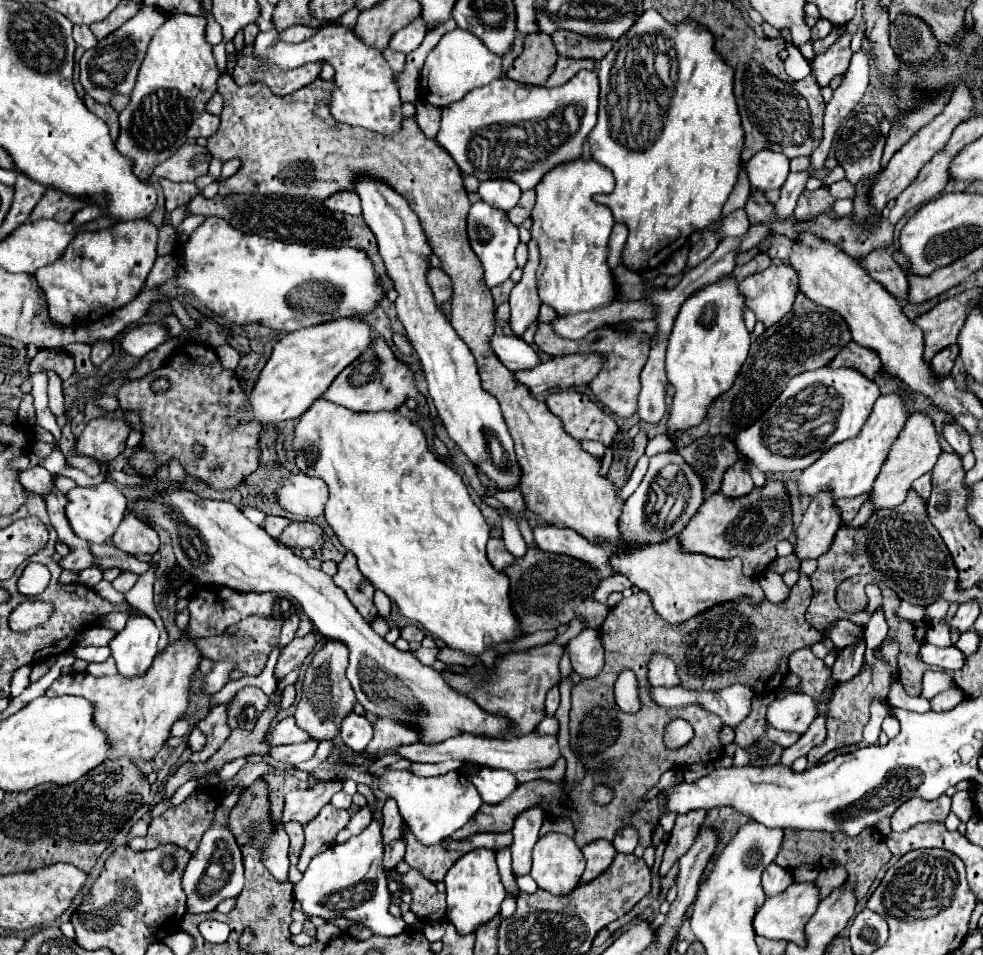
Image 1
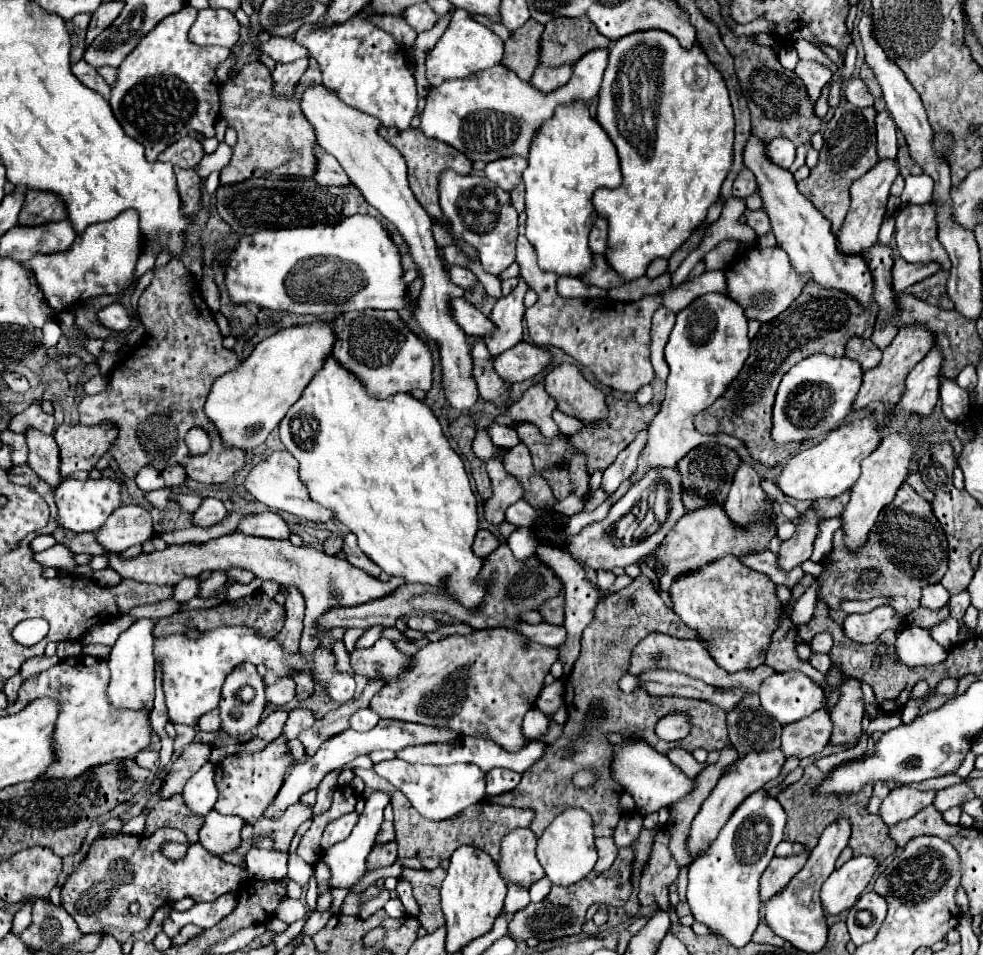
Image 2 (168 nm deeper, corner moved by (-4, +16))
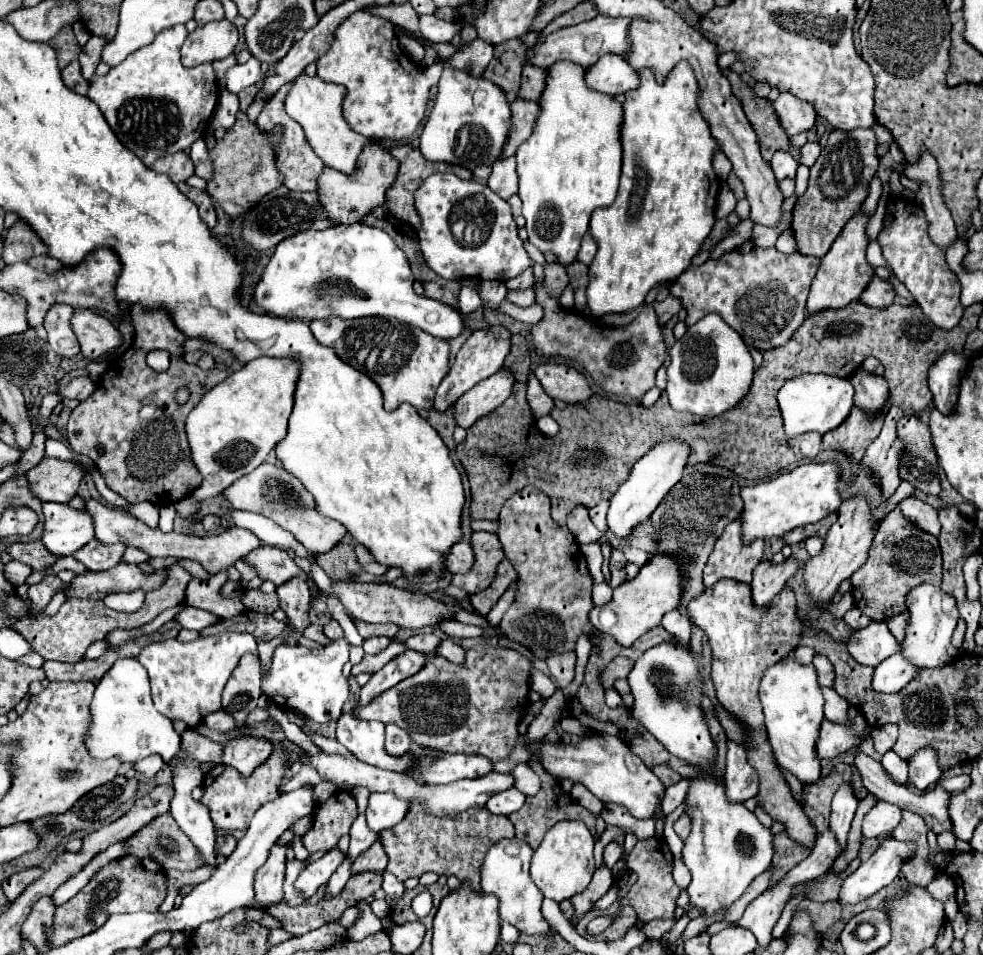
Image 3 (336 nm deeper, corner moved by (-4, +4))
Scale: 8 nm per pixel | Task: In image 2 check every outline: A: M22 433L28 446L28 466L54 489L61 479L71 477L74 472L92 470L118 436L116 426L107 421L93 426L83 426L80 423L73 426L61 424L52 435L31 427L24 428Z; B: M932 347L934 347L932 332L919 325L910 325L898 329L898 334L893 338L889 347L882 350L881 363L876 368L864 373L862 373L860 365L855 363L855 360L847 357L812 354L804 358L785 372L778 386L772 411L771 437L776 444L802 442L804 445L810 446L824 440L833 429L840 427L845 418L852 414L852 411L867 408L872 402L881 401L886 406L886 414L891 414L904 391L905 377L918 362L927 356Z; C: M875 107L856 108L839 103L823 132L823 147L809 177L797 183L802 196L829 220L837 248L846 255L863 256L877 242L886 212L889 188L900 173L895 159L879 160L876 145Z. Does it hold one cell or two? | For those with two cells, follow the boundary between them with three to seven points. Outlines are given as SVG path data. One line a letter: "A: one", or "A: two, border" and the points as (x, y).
A: two, border (52, 435), (58, 451), (59, 462), (57, 470), (61, 478)
B: two, border (863, 373), (860, 387), (851, 404), (852, 410)
C: two, border (880, 160), (849, 186), (848, 210), (842, 226), (836, 233)

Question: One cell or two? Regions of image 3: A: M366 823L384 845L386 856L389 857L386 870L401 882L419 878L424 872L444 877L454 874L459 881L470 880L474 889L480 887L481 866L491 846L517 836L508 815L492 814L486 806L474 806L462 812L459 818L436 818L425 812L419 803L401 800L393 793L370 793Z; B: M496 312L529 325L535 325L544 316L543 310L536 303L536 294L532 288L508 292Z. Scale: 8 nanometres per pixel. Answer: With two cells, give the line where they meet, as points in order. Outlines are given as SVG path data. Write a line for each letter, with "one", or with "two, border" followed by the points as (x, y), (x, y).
A: two, border (410, 803), (406, 813), (398, 823), (381, 830), (377, 834)
B: two, border (505, 299), (523, 307), (535, 303)

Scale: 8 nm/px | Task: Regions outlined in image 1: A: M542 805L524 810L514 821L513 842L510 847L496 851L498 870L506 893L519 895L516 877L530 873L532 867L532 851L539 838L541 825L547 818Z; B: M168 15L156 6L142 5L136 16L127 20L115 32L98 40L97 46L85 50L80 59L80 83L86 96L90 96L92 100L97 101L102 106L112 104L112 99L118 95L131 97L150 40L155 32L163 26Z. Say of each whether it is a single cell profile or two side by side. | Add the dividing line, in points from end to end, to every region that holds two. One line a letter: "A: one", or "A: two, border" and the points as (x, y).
A: two, border (510, 847), (511, 869), (515, 877)
B: one

